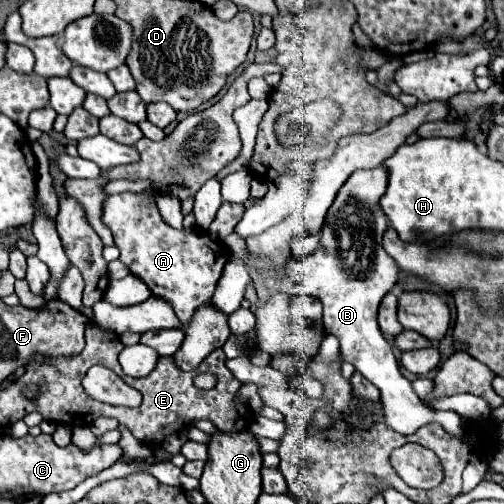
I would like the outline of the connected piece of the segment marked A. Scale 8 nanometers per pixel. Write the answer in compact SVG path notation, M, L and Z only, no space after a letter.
M133 192L107 196L103 202L103 222L113 234L115 246L121 252L121 262L125 262L155 296L165 298L165 302L173 306L177 318L181 318L181 326L187 328L195 308L213 296L215 284L229 260L227 246L223 242L213 242L209 234L201 230L171 228L163 222L153 202Z

